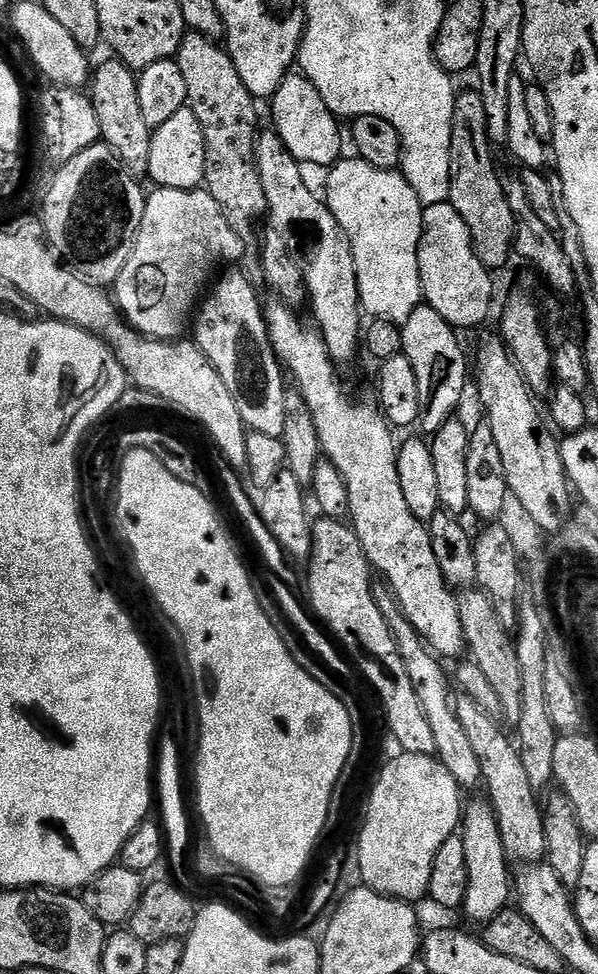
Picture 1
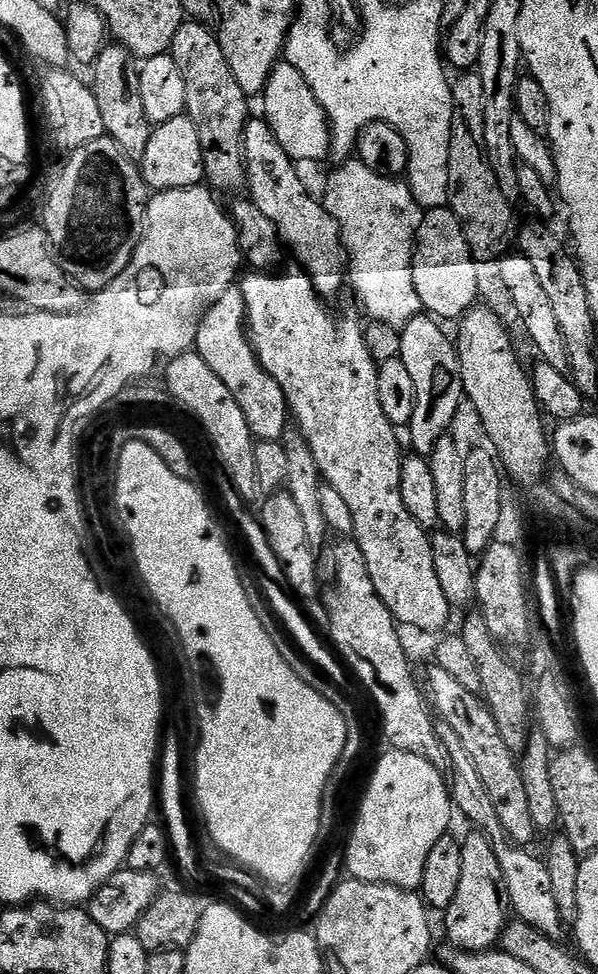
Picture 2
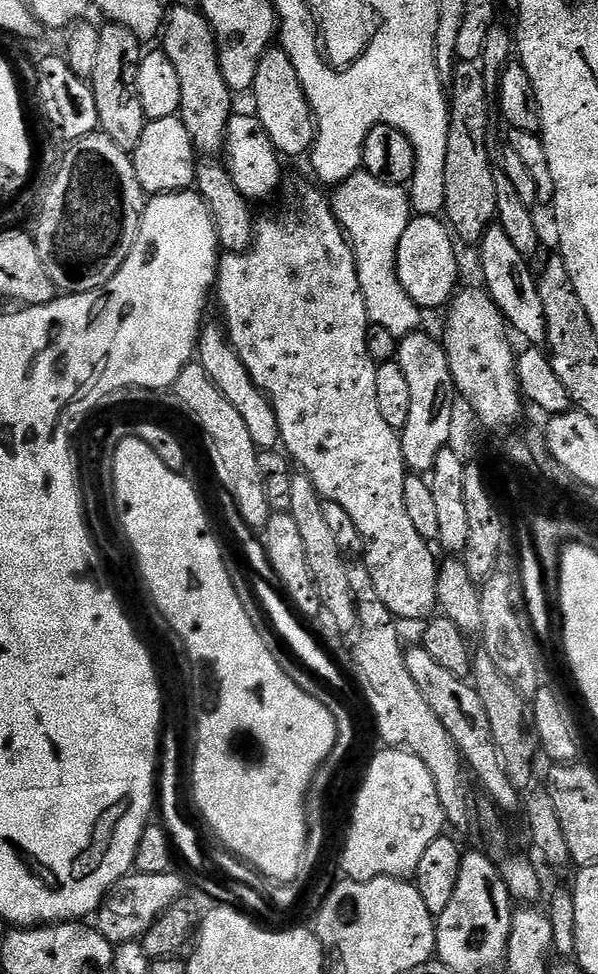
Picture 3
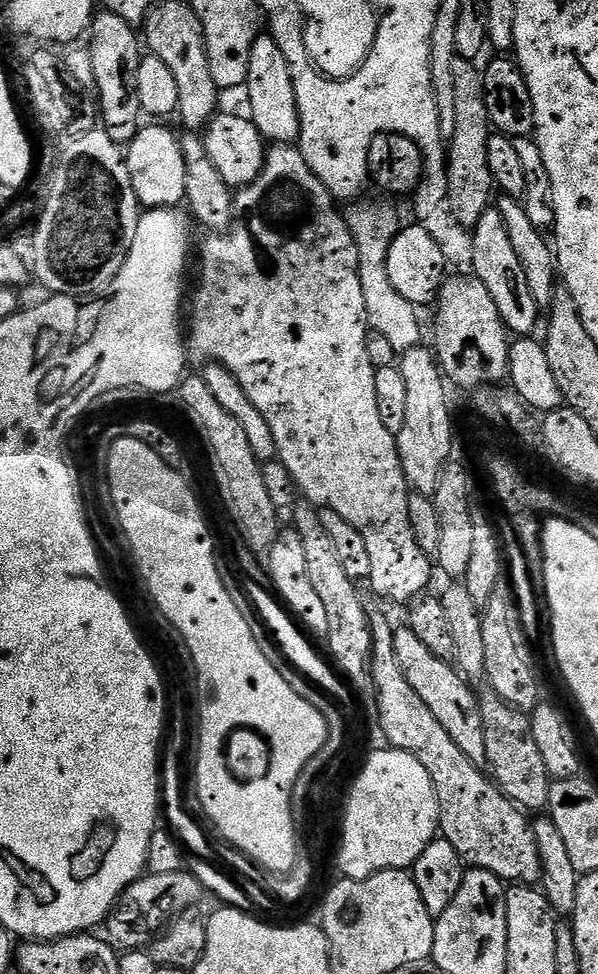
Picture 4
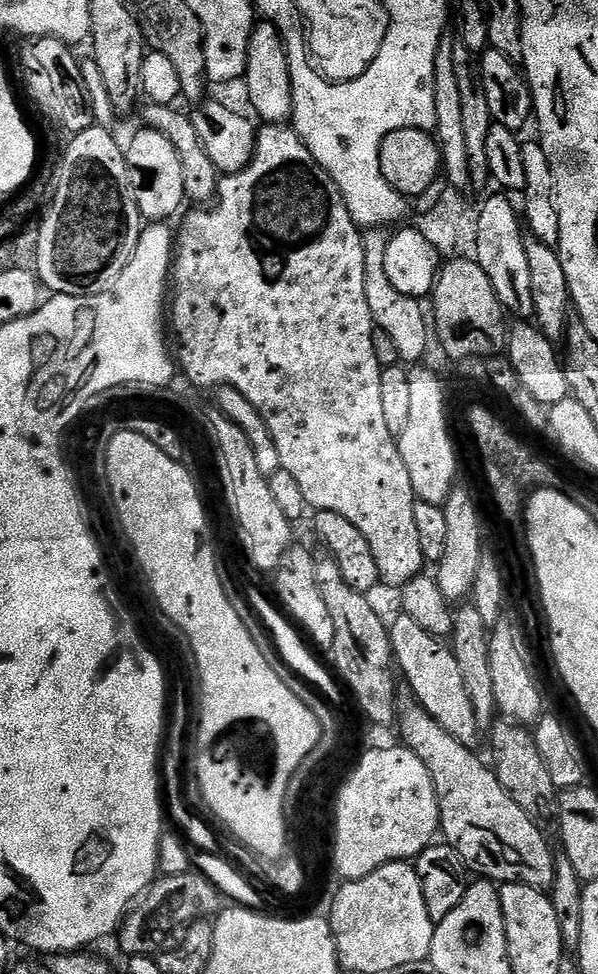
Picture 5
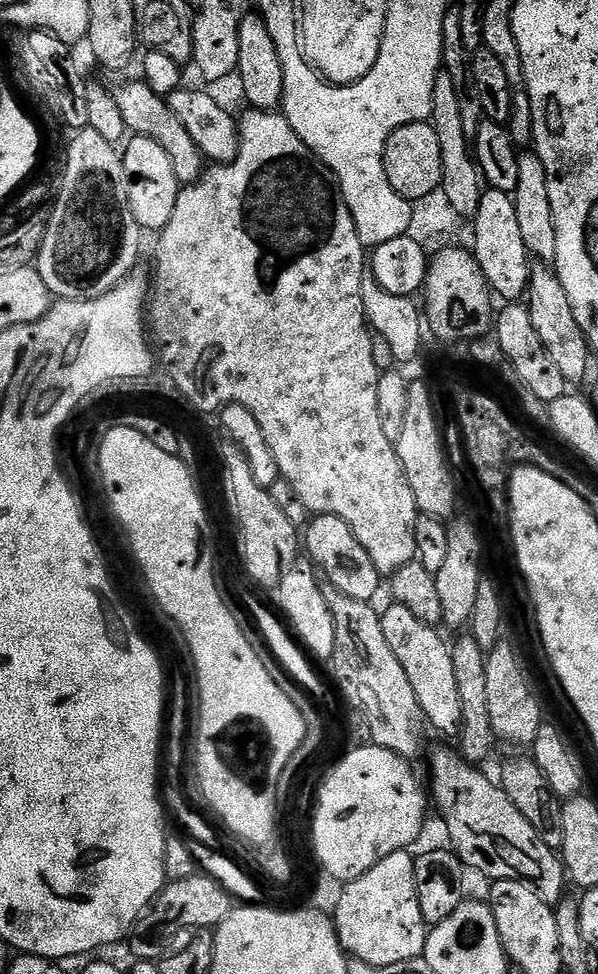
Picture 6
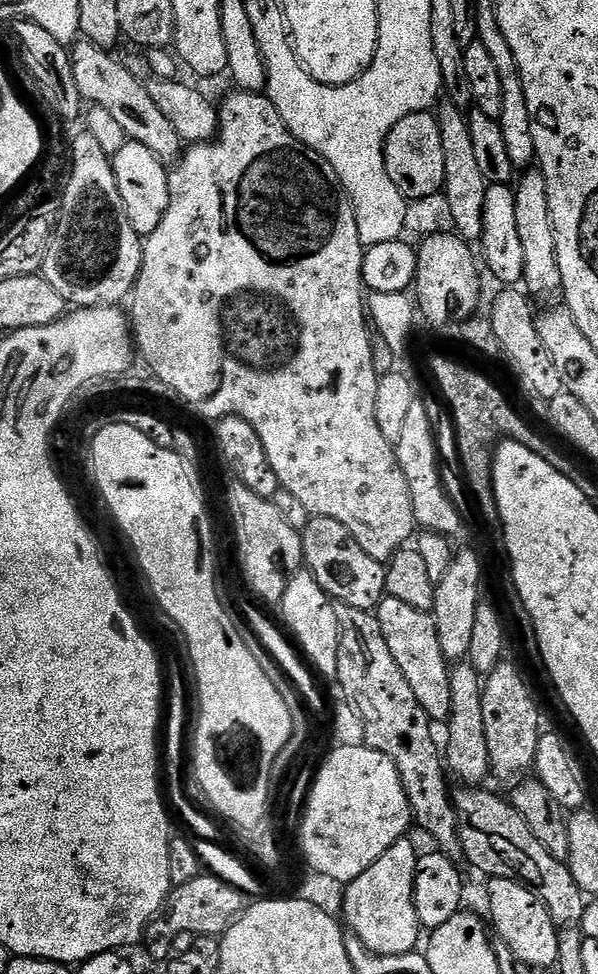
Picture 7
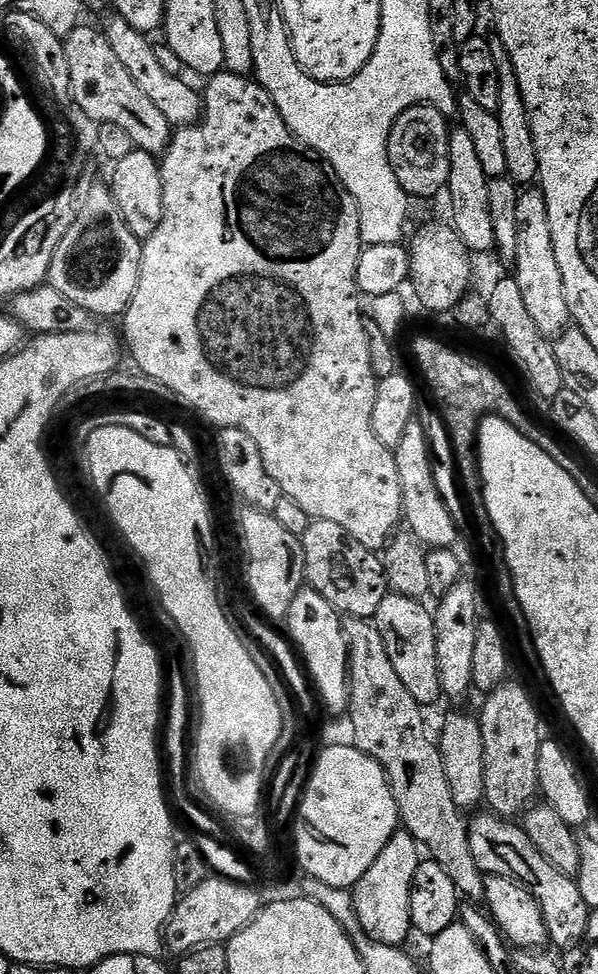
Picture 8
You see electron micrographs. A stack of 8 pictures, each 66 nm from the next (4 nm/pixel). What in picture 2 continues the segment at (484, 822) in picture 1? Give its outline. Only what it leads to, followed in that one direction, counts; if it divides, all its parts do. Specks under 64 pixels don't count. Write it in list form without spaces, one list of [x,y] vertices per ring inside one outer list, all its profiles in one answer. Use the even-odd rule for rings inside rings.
[[[471,835],[462,840],[462,878],[454,902],[443,913],[444,928],[451,947],[466,952],[487,952],[499,945],[504,926],[510,920],[510,905],[506,878],[502,878],[502,866],[498,866],[494,846],[482,835]]]

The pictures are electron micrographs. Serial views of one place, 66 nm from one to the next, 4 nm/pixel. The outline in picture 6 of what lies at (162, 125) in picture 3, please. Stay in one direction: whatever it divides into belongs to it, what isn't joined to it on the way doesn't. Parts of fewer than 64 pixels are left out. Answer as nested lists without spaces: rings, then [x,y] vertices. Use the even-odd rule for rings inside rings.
[[[133,135],[123,145],[122,155],[124,185],[130,210],[145,233],[159,234],[164,231],[166,222],[170,222],[170,214],[174,214],[174,206],[178,202],[178,194],[182,187],[174,174],[174,165],[170,163],[170,156],[166,154],[166,150],[162,150],[162,146],[158,146],[158,142],[154,142],[154,138],[137,135]]]

